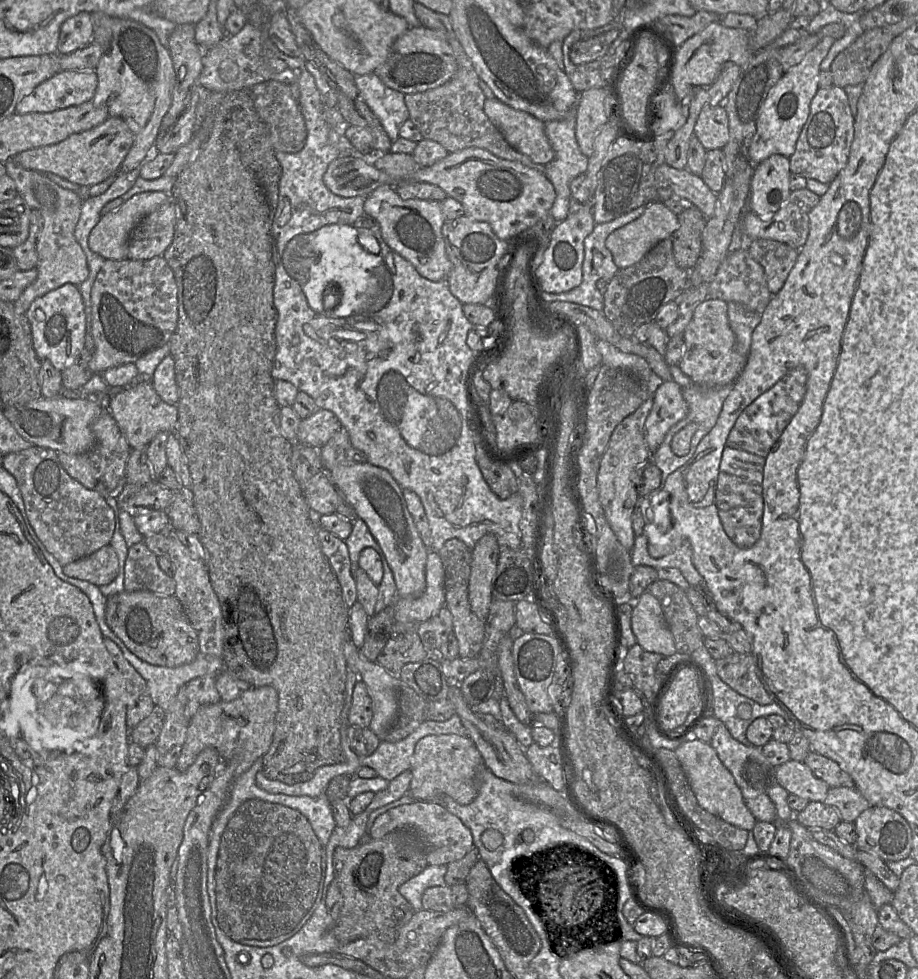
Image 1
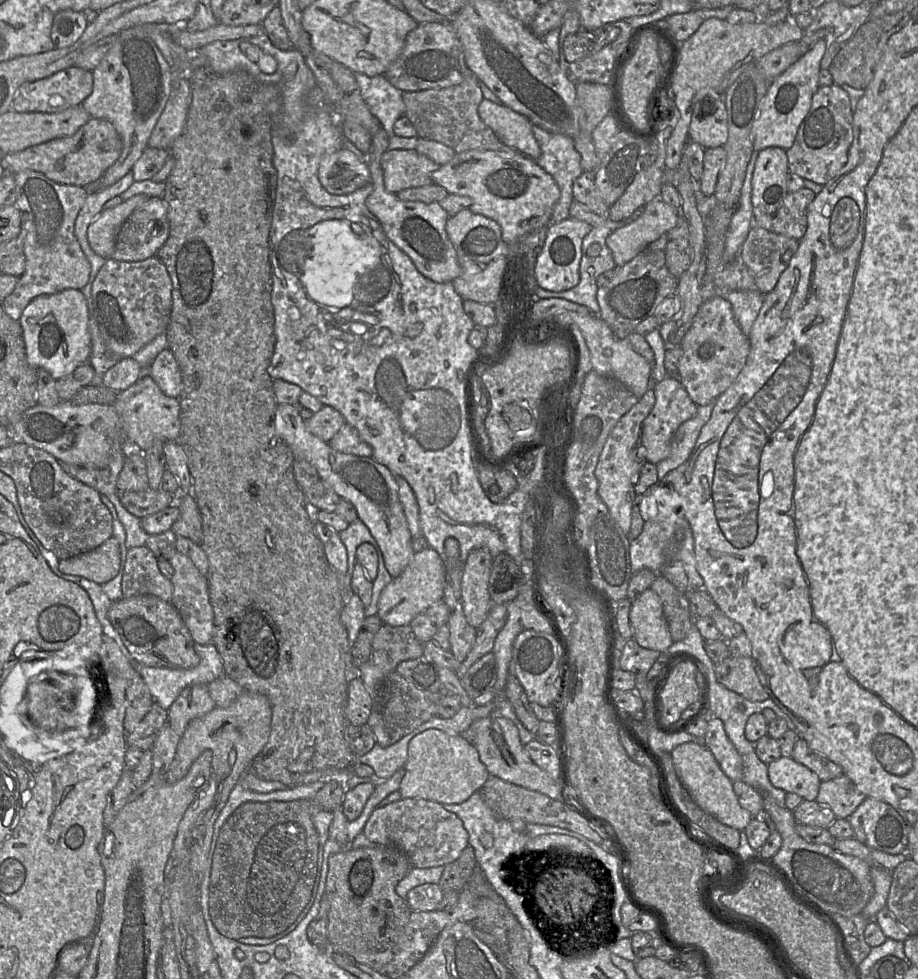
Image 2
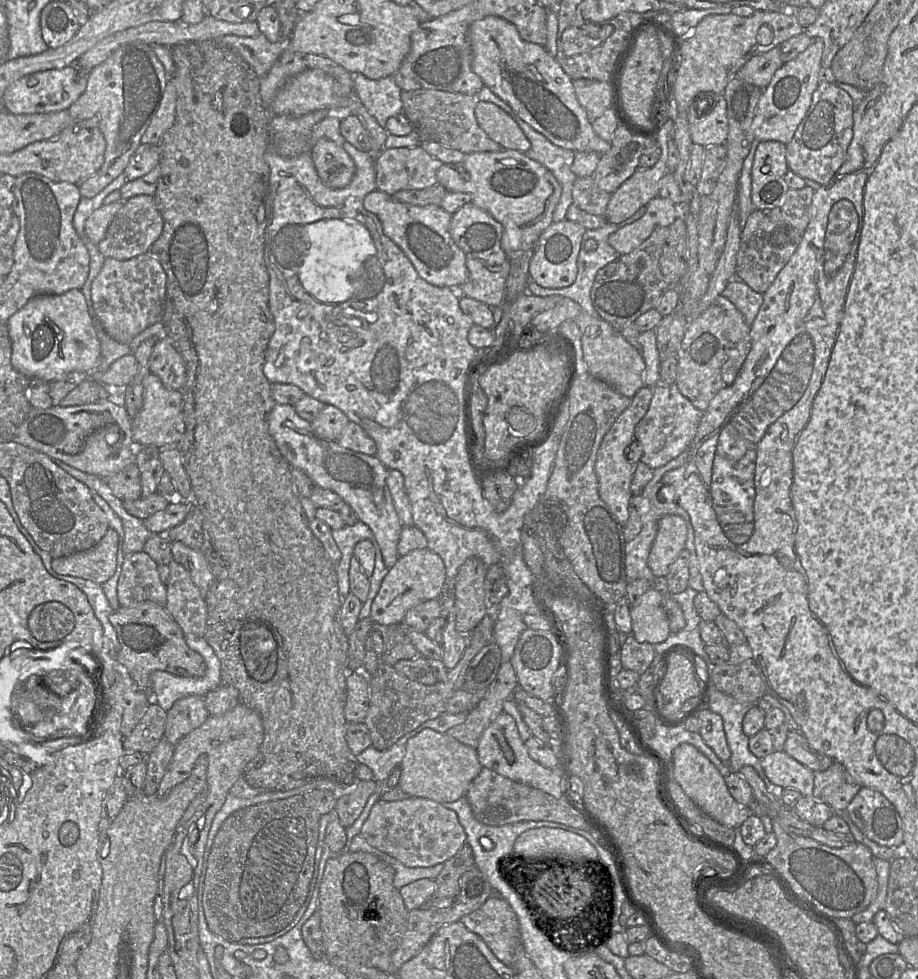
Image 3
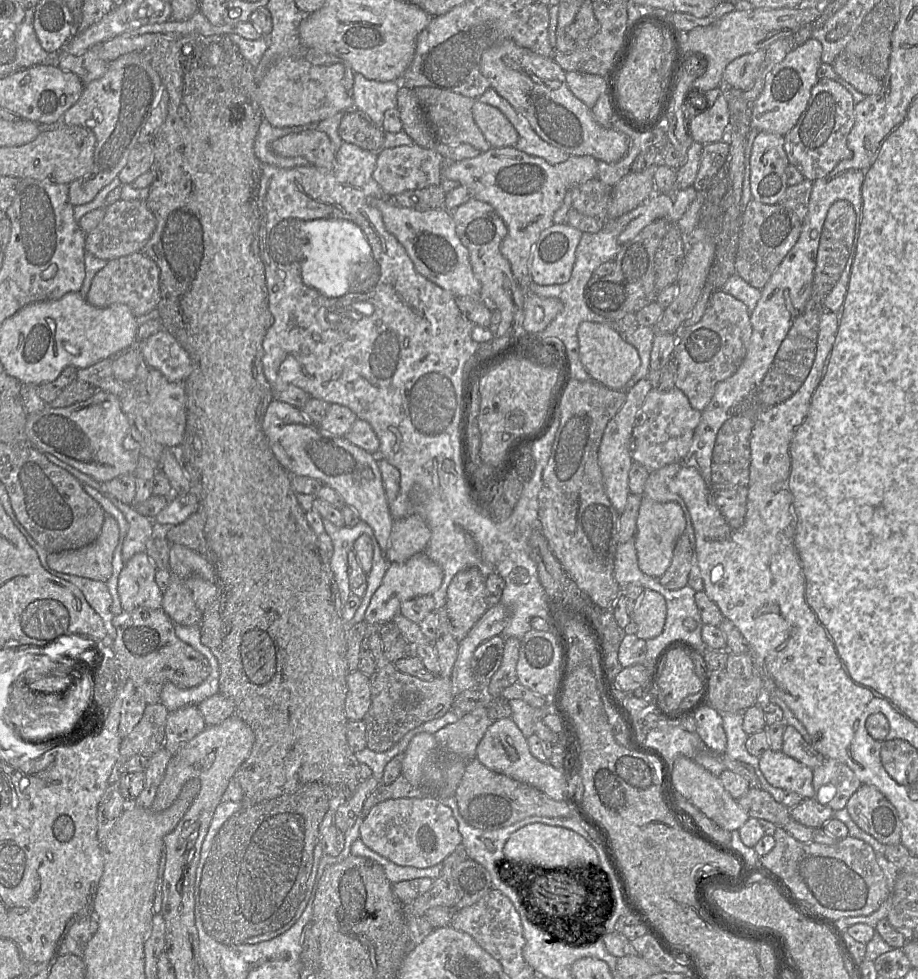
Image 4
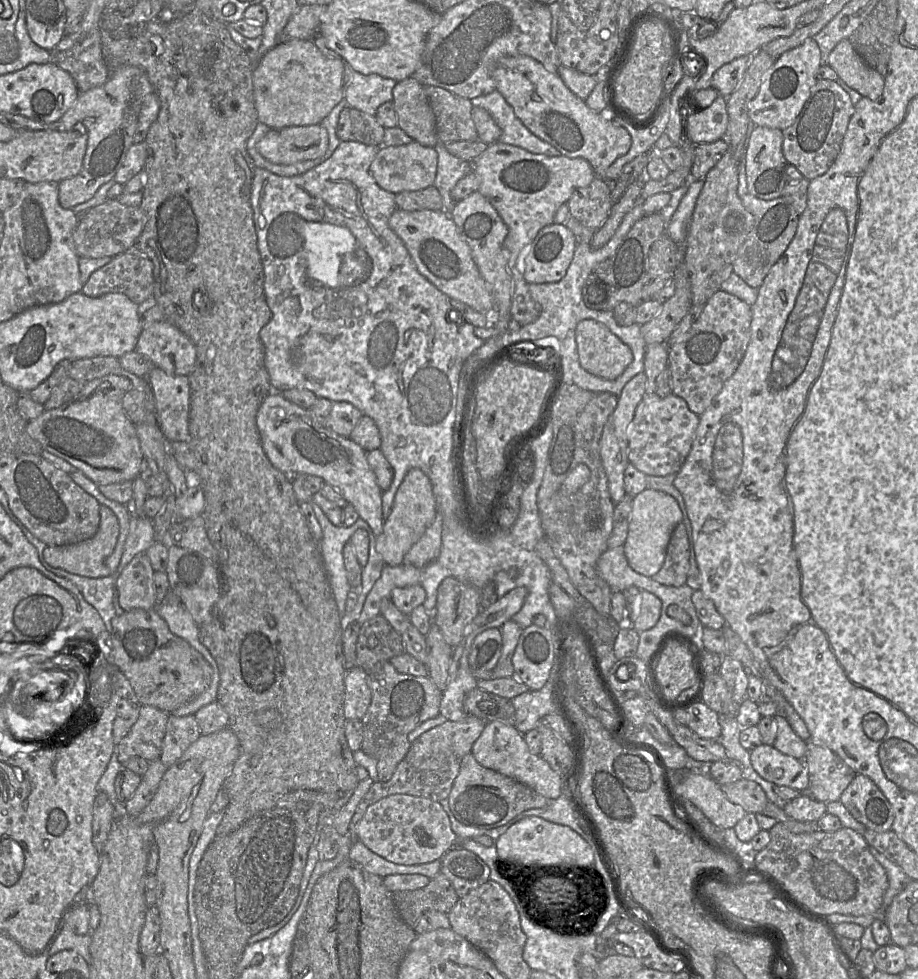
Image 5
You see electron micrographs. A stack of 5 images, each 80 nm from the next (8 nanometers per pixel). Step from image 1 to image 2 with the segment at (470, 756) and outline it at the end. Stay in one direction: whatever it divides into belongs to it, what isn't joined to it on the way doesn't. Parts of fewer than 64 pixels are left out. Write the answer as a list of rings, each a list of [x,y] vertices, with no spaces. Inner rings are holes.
[[[427,729],[414,736],[408,745],[405,775],[398,792],[403,798],[422,798],[440,804],[460,804],[480,791],[489,777],[475,746],[461,735]]]

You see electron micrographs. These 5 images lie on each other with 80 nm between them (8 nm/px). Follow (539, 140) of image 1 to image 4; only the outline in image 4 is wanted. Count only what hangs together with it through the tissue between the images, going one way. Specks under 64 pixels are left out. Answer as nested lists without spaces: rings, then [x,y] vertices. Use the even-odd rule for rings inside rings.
[[[475,101],[473,119],[491,148],[514,147],[519,135],[507,117],[496,107]]]

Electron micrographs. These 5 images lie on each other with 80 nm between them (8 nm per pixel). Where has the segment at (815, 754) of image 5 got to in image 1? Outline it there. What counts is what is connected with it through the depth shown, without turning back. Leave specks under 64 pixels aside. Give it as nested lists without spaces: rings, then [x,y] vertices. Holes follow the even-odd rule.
[[[831,787],[824,803],[835,807],[842,821],[847,822],[854,822],[870,807],[868,801],[855,787]]]

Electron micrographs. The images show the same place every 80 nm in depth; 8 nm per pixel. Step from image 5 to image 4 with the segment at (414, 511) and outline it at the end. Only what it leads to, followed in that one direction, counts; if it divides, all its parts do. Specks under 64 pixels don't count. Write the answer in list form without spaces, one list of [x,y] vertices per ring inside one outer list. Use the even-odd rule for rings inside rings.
[[[419,514],[394,520],[384,555],[390,563],[403,563],[423,552],[430,537],[431,530]]]

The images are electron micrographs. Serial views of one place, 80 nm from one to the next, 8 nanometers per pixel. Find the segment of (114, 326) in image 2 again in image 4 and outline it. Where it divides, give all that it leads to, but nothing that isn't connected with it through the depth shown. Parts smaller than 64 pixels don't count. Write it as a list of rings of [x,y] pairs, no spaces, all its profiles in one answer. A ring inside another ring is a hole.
[[[142,252],[111,259],[93,277],[87,301],[97,308],[124,304],[131,309],[136,318],[142,317],[157,309],[160,299],[159,275],[157,264]]]

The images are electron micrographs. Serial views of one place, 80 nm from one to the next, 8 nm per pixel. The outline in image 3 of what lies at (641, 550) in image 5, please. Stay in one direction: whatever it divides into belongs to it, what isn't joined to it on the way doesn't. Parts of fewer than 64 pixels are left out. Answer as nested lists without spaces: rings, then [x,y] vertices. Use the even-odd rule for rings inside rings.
[[[677,514],[663,516],[658,522],[658,531],[652,544],[647,564],[655,577],[666,577],[671,565],[686,548],[687,526]]]

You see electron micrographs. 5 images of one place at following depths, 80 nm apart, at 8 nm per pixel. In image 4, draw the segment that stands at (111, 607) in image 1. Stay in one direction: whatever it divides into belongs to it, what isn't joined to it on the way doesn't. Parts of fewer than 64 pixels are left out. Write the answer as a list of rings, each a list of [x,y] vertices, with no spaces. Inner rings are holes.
[[[137,607],[123,611],[113,617],[112,625],[116,635],[111,643],[111,655],[127,672],[147,704],[161,701],[166,682],[179,688],[193,688],[203,683],[211,673],[205,656],[177,637],[174,622],[162,609]]]

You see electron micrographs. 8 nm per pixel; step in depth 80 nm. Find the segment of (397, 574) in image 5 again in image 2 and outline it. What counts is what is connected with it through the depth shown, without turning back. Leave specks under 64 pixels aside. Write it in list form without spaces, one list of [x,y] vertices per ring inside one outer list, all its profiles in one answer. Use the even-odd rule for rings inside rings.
[[[427,546],[413,554],[403,572],[387,584],[378,600],[377,615],[390,626],[410,625],[410,622],[431,605],[442,601],[445,587],[445,565],[438,552]]]

